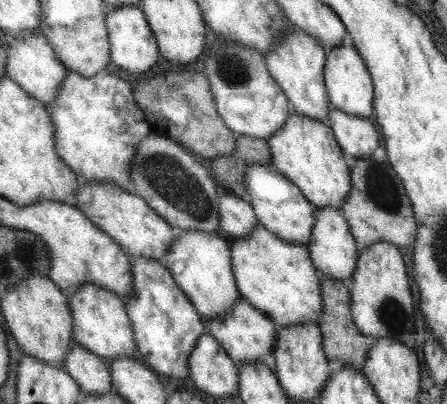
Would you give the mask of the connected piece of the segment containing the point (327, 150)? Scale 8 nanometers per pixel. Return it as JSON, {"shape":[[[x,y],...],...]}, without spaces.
{"shape":[[[290,114],[282,130],[266,142],[272,157],[271,167],[292,181],[313,206],[320,209],[329,206],[337,210],[343,207],[351,191],[350,161],[326,123]]]}

